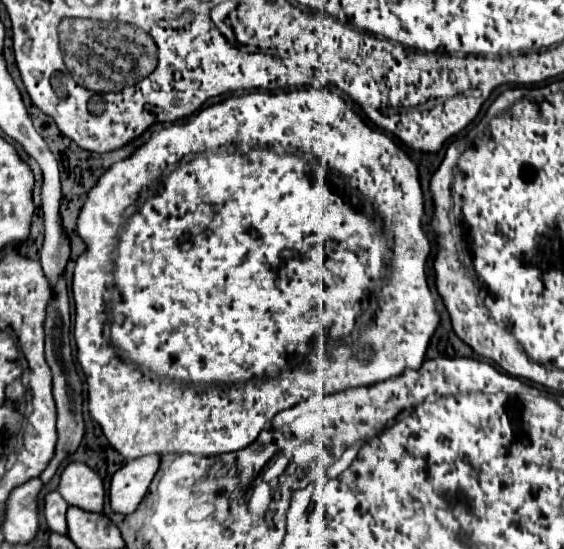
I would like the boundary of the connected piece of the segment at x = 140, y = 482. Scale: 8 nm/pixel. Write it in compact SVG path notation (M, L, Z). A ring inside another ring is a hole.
M150 454L122 466L110 482L110 504L114 512L132 514L148 492L152 478L160 468L160 456Z

